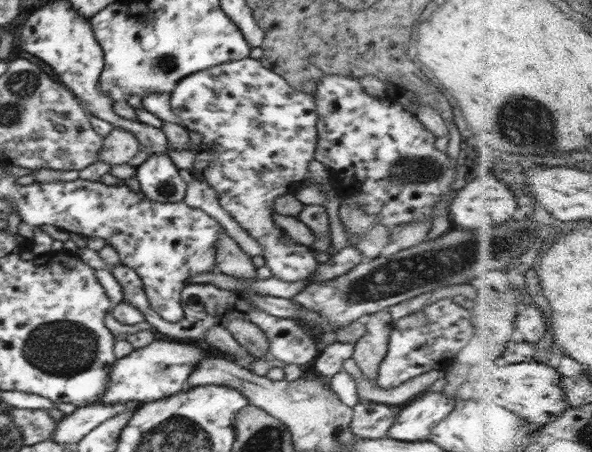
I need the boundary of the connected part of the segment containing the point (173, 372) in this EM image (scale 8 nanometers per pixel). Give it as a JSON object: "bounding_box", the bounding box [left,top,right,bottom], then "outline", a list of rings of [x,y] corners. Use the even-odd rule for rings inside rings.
{"bounding_box":[95,340,218,405],"outline":[[[157,340],[155,343],[152,343],[151,345],[148,345],[147,347],[135,349],[130,353],[130,355],[127,355],[126,357],[123,357],[122,359],[117,359],[114,364],[111,365],[112,369],[110,370],[109,376],[108,376],[108,387],[106,388],[106,392],[101,395],[101,397],[97,398],[97,401],[95,404],[101,404],[101,405],[117,405],[117,404],[126,404],[129,402],[140,402],[140,403],[149,403],[152,401],[158,401],[160,399],[163,399],[164,397],[170,397],[171,395],[174,395],[175,393],[178,393],[180,390],[186,388],[188,386],[188,376],[194,372],[194,368],[198,367],[198,362],[200,360],[204,360],[204,358],[210,358],[212,356],[218,356],[214,355],[211,349],[208,346],[200,347],[198,344],[194,343],[175,343],[174,341],[168,342],[168,341],[159,341]]]}

